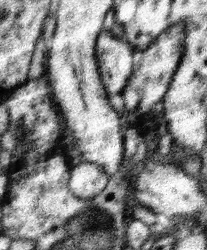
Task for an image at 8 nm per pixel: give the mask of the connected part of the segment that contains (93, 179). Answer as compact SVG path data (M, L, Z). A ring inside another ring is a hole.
M81 162L72 171L72 178L69 179L69 188L79 198L90 199L97 197L105 189L107 180L111 176L101 170L101 166L92 162Z

